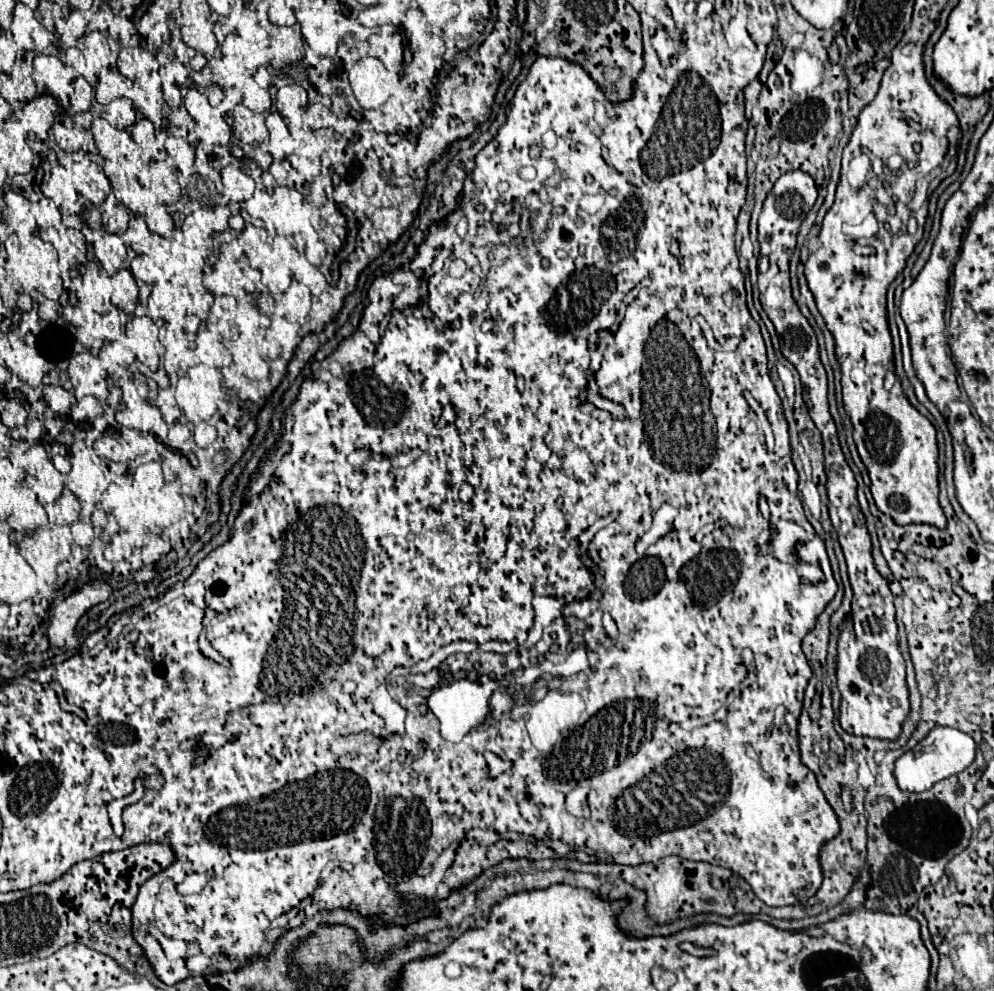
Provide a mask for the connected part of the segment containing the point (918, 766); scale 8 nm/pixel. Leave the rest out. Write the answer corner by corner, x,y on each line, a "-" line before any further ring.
938,726
938,728
932,728
912,750
904,752
896,760
894,776
898,780
900,790
924,792
924,790
932,788
936,782
940,782
948,776
954,776
954,774
962,772
964,768
968,768
972,764
974,756
976,756
976,744
968,734
964,734
956,728

